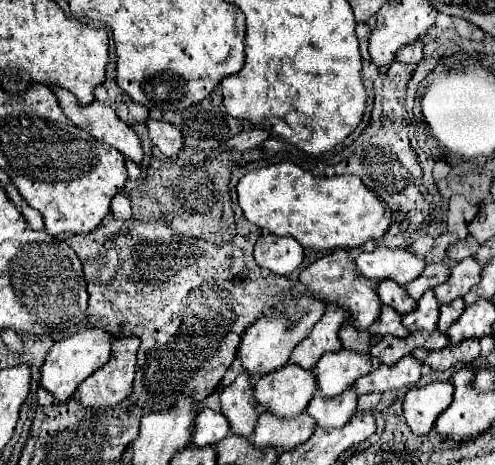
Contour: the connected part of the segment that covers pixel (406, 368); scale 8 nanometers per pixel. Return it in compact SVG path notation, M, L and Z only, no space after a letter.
M414 355L402 357L396 365L380 365L376 371L360 377L356 381L358 395L374 393L374 391L390 391L400 387L414 387L420 379L422 363Z

